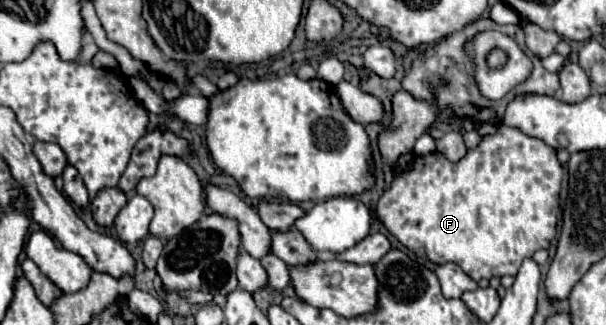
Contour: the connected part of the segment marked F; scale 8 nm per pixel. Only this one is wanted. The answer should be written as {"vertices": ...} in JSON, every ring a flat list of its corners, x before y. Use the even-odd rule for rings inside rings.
{"vertices":[[500,126,500,130,498,130,496,134,484,136,484,138,480,140,480,144,478,144,476,148,468,150,468,154,466,154,460,162,456,162,456,164,452,164,450,160,446,160,446,158,444,158,442,154,438,154,438,152,432,152,432,154,426,154,426,156,416,156,416,158,412,160,410,168,408,168,406,172,402,172,402,174,396,174,396,178,394,178,392,184,390,184,390,188,380,196,376,214,378,214,378,218,384,222,384,226,386,226,406,248,410,248,410,250,412,250,416,256,420,256,420,258,428,258,428,260,434,262,434,264,454,262,454,264,458,264,458,266,460,266,470,278,474,278,474,280,480,280,480,278,490,280,492,276,502,278,502,276,506,276,506,274,516,276,516,272,518,272,522,260,524,260,524,258,532,258,532,254,534,254,536,250,550,248,550,242,552,242,552,238,556,236,558,206,560,206,560,204,558,204,558,202,560,202,558,198,560,198,562,172,564,172,564,170,562,170,562,164,558,162,556,150,554,150,552,146,544,144,544,142,538,140,538,138,526,136,526,134,520,132,518,128]]}

